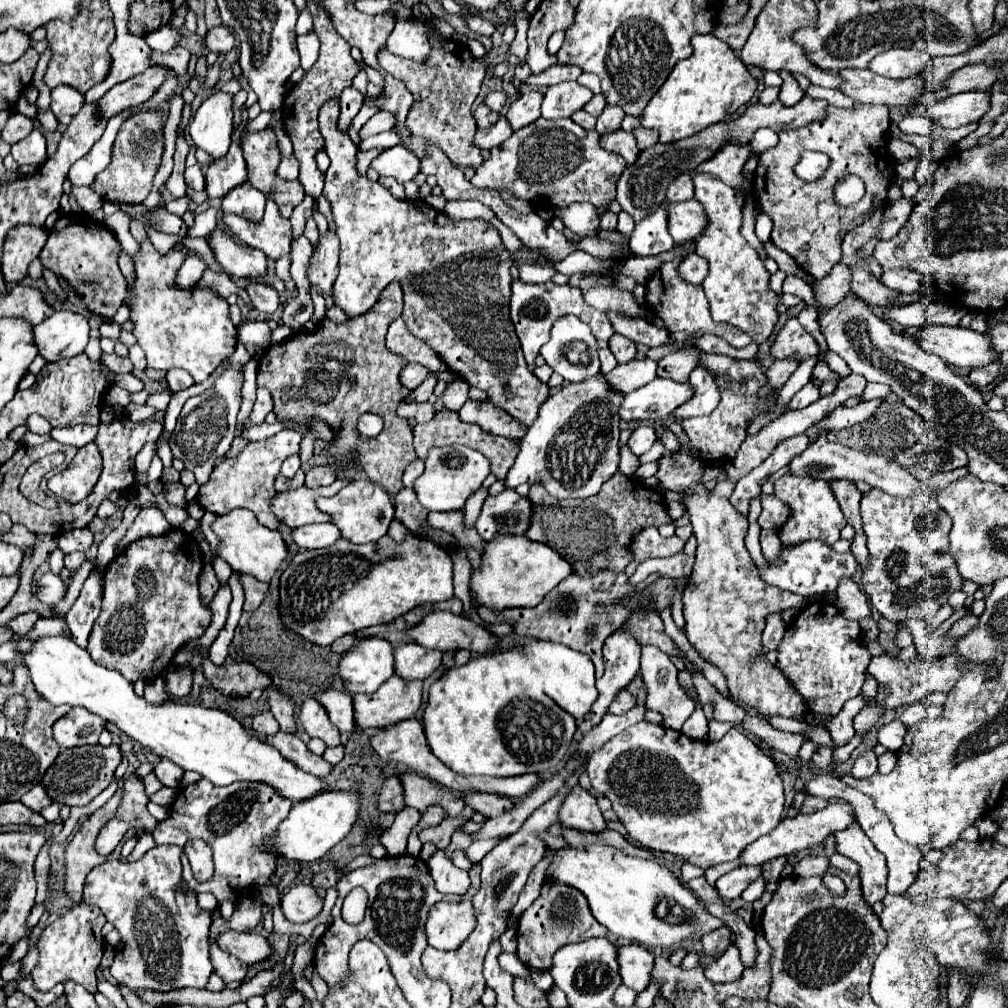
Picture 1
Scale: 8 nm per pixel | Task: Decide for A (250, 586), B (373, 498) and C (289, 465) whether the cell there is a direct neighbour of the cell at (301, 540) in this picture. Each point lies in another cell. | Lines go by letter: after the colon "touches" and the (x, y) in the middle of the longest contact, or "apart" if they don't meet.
A: apart
B: touches (338, 528)
C: apart

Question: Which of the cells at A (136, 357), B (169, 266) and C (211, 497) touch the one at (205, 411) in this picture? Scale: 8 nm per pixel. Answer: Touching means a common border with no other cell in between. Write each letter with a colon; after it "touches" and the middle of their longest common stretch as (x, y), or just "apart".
A: apart
B: touches (233, 351)
C: touches (213, 469)

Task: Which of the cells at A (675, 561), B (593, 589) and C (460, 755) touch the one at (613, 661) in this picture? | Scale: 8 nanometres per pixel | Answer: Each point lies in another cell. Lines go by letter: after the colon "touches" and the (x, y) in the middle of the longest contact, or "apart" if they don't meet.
A: apart
B: touches (602, 653)
C: touches (597, 695)

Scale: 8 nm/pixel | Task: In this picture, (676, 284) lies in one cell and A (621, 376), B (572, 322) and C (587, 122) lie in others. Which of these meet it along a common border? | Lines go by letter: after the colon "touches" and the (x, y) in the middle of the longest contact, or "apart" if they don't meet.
A: apart
B: apart
C: apart

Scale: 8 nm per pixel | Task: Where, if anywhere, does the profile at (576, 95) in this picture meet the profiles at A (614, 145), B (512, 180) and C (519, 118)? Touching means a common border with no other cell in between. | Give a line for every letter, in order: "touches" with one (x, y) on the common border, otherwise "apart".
A: apart
B: touches (554, 119)
C: touches (541, 104)

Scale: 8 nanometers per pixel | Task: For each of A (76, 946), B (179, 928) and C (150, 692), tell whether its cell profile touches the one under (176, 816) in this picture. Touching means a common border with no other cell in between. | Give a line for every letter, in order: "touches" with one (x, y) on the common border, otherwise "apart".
A: apart
B: touches (171, 844)
C: apart

